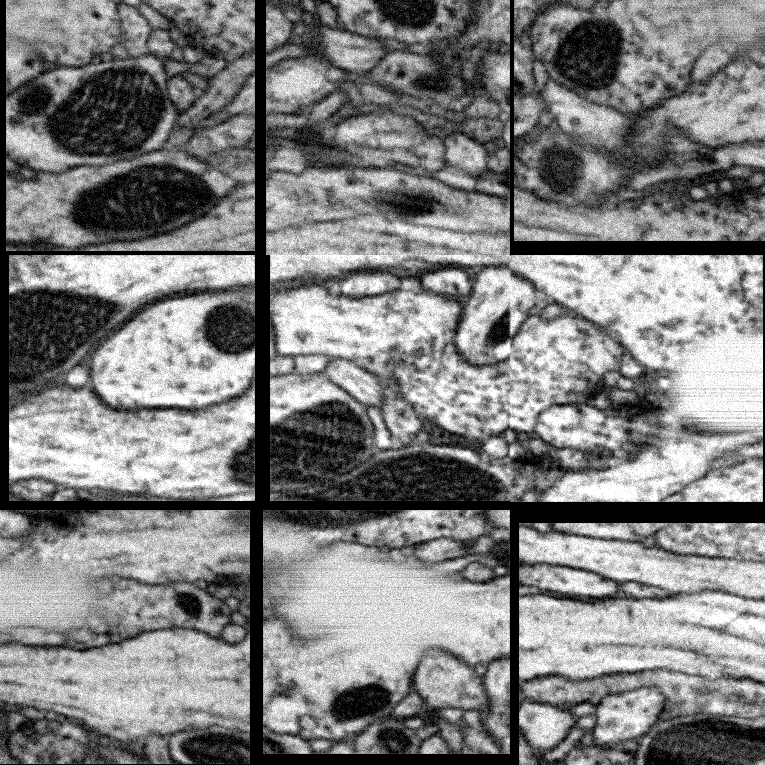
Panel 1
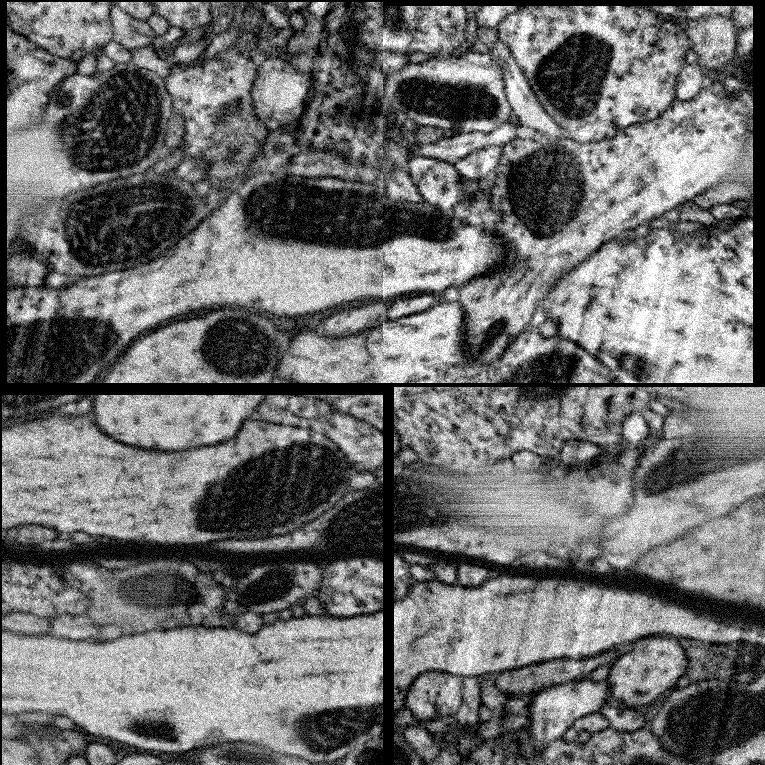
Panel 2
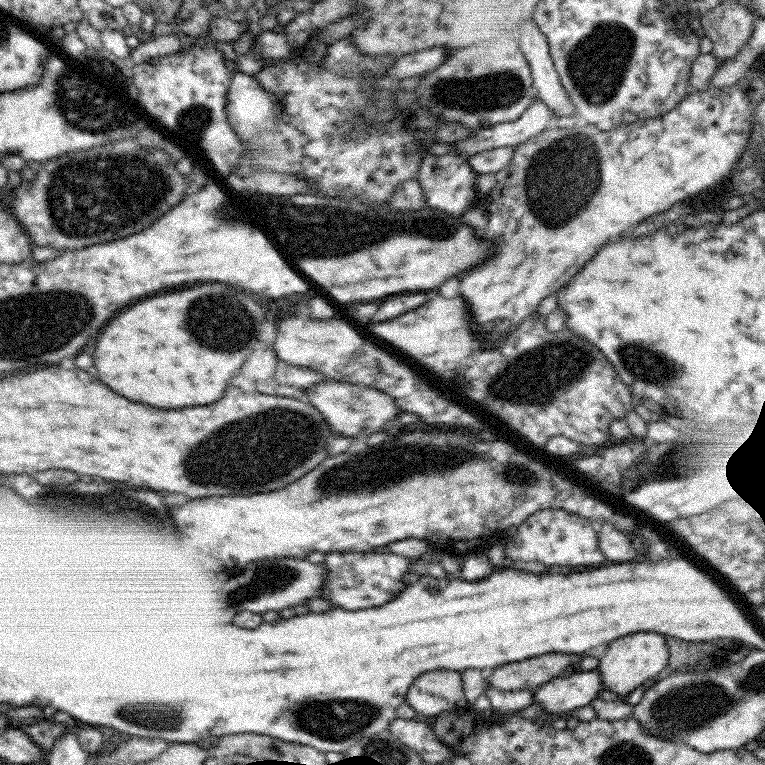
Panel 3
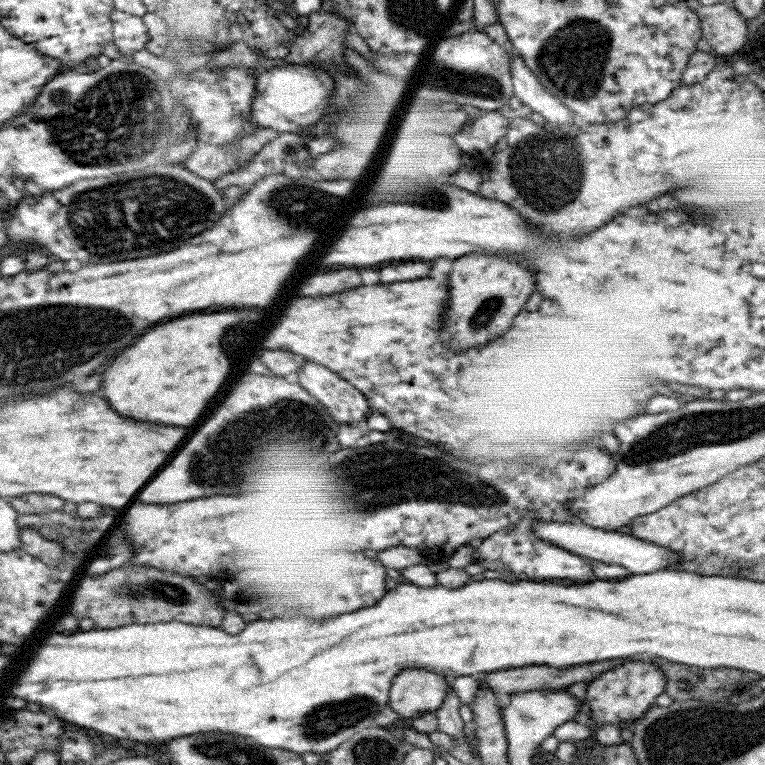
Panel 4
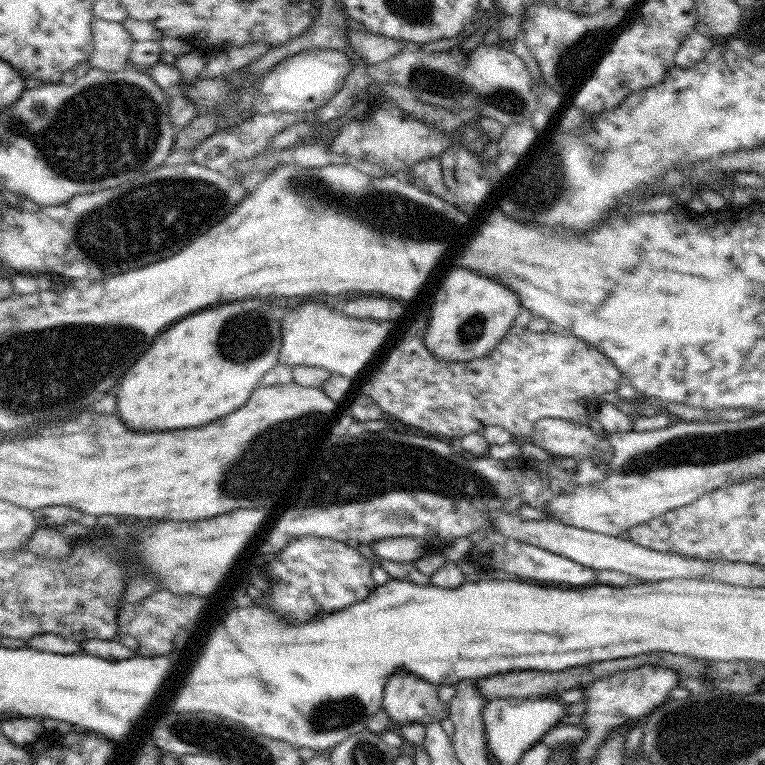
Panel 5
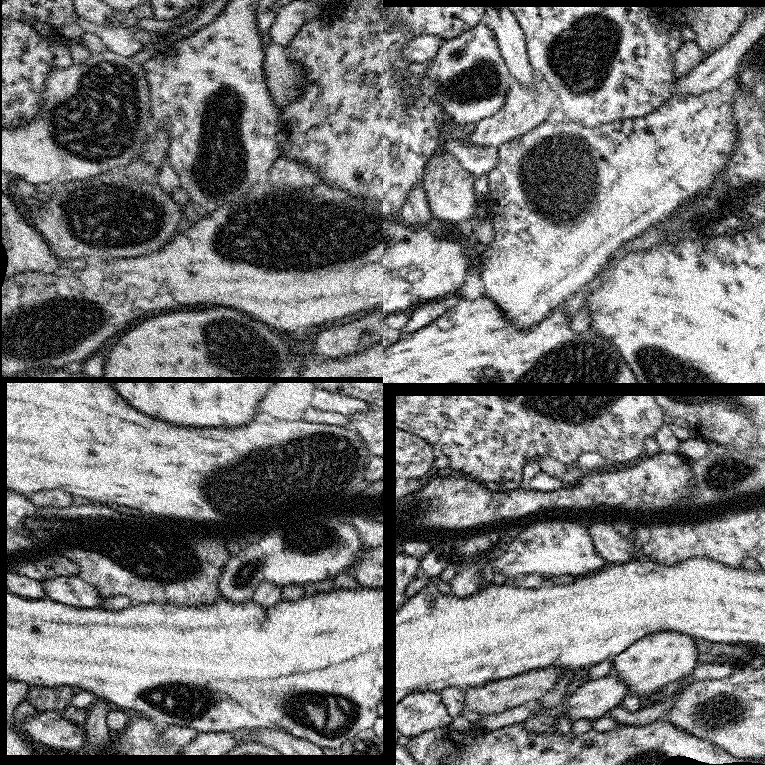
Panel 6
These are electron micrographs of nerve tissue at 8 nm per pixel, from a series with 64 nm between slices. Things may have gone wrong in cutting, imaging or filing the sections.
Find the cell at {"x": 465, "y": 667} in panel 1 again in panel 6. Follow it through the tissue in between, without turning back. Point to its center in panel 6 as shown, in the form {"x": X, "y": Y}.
{"x": 420, "y": 712}

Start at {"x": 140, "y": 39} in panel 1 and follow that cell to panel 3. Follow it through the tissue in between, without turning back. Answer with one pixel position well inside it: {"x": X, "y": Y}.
{"x": 101, "y": 15}

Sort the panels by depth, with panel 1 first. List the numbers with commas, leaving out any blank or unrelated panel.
1, 5, 4, 2, 3, 6

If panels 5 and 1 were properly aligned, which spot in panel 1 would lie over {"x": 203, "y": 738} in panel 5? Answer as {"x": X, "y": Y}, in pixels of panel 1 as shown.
{"x": 217, "y": 756}

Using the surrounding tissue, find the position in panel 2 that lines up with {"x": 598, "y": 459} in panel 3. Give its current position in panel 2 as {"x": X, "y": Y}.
{"x": 614, "y": 461}

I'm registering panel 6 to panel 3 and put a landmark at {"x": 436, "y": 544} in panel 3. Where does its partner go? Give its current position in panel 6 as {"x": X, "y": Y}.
{"x": 441, "y": 549}

